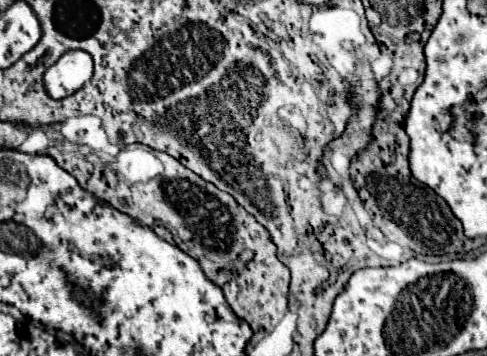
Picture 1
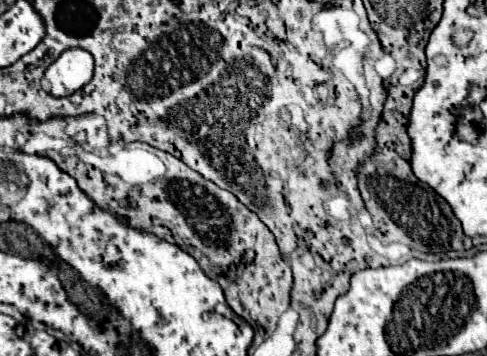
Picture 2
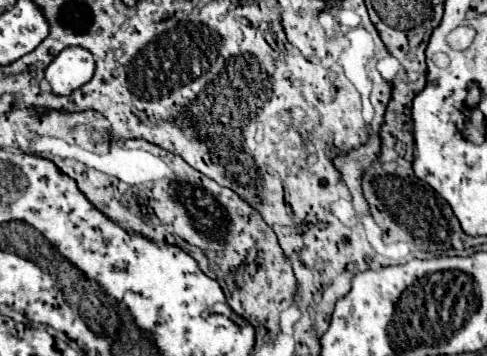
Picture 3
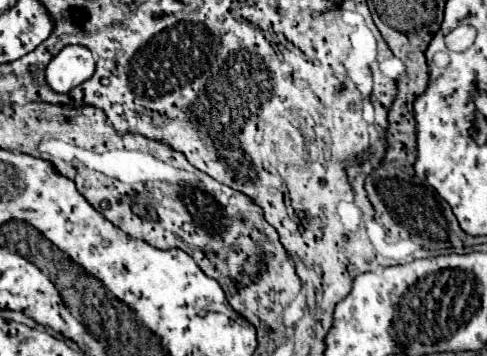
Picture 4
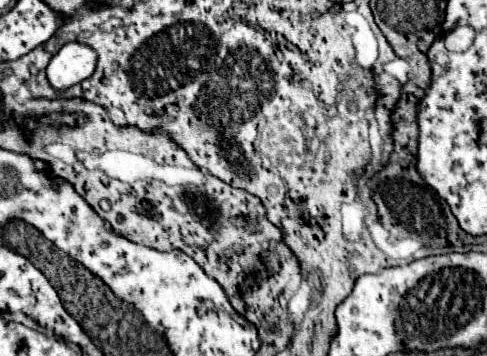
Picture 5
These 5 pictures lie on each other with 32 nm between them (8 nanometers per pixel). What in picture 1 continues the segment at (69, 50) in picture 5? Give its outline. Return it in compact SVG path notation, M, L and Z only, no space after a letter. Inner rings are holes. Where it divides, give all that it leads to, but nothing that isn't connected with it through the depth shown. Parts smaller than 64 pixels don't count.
M70 50L44 72L44 86L50 98L72 96L92 78L92 56L84 50Z

